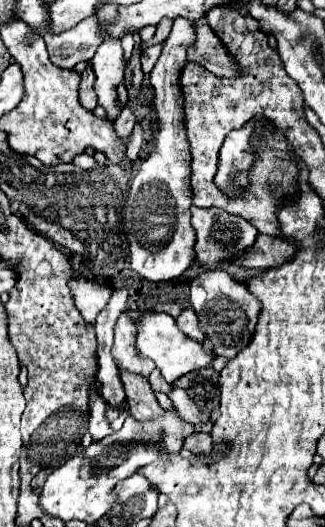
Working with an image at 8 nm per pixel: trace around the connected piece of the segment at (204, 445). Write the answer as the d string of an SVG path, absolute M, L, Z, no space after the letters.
M191 434L183 440L183 448L187 448L189 452L193 454L199 454L199 456L207 456L211 454L211 448L213 448L213 440L211 440L211 434Z

